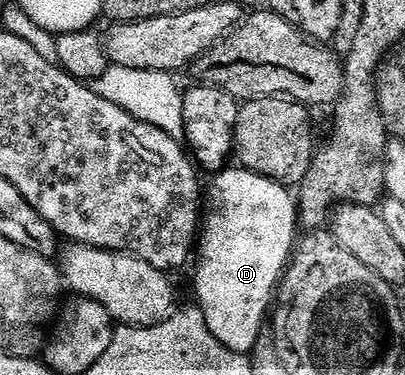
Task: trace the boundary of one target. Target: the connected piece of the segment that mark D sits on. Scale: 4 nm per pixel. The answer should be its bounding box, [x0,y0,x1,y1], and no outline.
[195,166,299,353]

